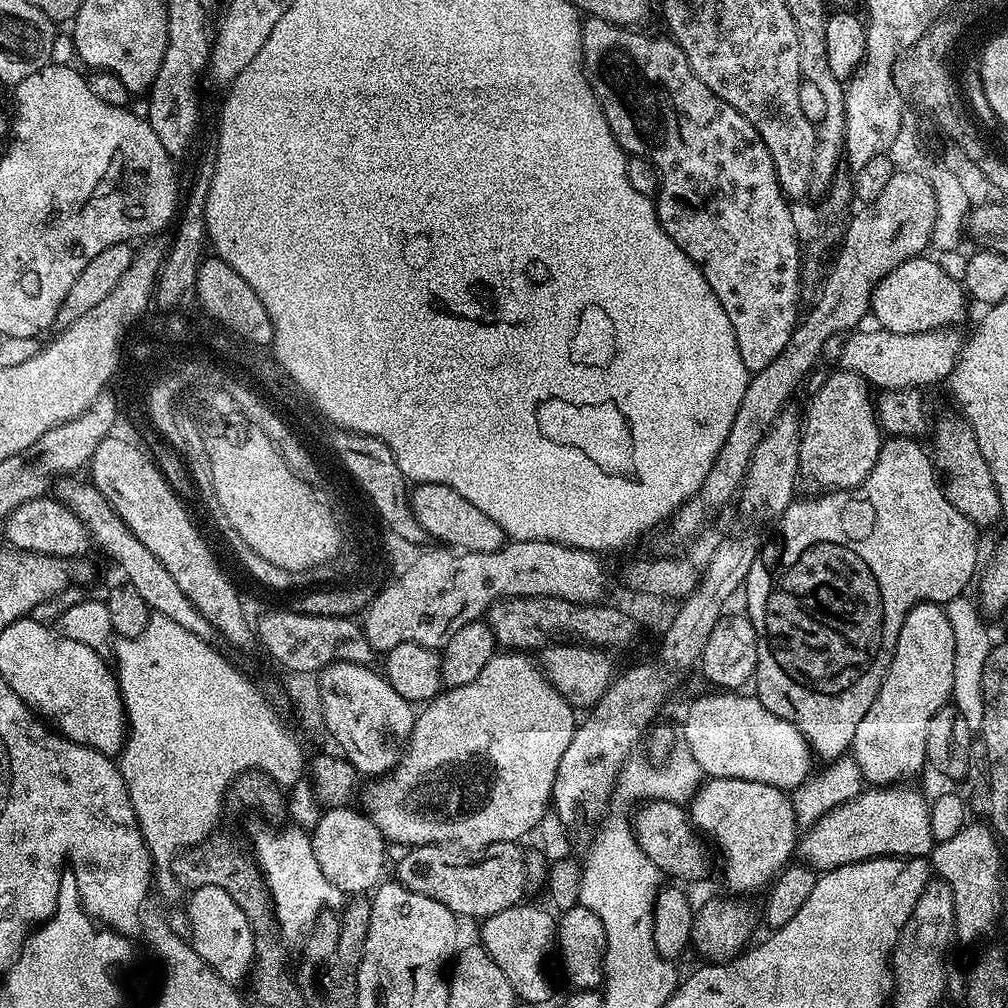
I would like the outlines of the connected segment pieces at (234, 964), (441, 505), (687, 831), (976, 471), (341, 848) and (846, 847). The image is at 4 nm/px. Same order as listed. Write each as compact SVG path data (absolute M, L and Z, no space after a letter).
M222 886L191 889L188 900L188 932L192 948L230 985L240 986L249 979L256 959L257 935L242 906L222 890Z
M416 484L411 489L410 499L412 513L418 518L418 526L422 526L425 537L432 536L441 545L462 552L499 552L506 543L502 526L482 514L478 506L466 502L458 490L450 490L445 484Z
M650 800L641 803L637 808L640 809L636 812L636 820L634 816L631 821L631 826L638 846L650 858L650 862L654 862L654 866L658 866L665 877L677 876L680 880L702 879L708 872L708 860L704 857L705 841L702 839L701 833L694 827L689 813L685 809L683 812L680 809L683 807L675 800Z
M959 417L942 420L937 426L935 423L933 434L936 448L934 458L950 506L954 506L966 518L970 518L980 530L990 527L995 520L999 521L1001 519L1000 504L993 474L990 473L990 468L982 457L977 439L974 438L974 432L967 421Z
M352 806L325 809L311 829L311 849L330 884L345 894L369 893L382 881L386 866L386 841L365 813Z
M908 784L868 786L852 800L832 808L799 837L799 859L825 873L863 860L927 857L936 844L930 825L930 802L910 787Z

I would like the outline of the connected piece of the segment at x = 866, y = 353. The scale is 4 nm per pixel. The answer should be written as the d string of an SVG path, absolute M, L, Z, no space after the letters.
M955 327L936 328L918 334L894 334L881 328L860 328L845 337L843 352L838 361L843 371L856 372L869 385L884 390L901 392L920 388L922 384L947 381L951 376L965 337L960 337Z

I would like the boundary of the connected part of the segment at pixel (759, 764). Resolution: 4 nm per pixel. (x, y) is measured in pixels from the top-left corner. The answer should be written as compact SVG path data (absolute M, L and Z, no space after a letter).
M712 690L709 696L700 696L688 708L688 713L684 716L684 744L683 747L694 758L694 762L698 762L701 773L705 777L711 778L717 776L718 778L734 778L735 780L746 780L752 786L767 786L772 790L795 790L800 784L804 783L813 775L812 760L814 761L814 753L812 747L808 744L802 733L798 730L796 724L786 722L782 718L778 718L774 714L770 714L770 710L766 710L766 706L762 706L760 699L755 694L742 695L736 690Z

